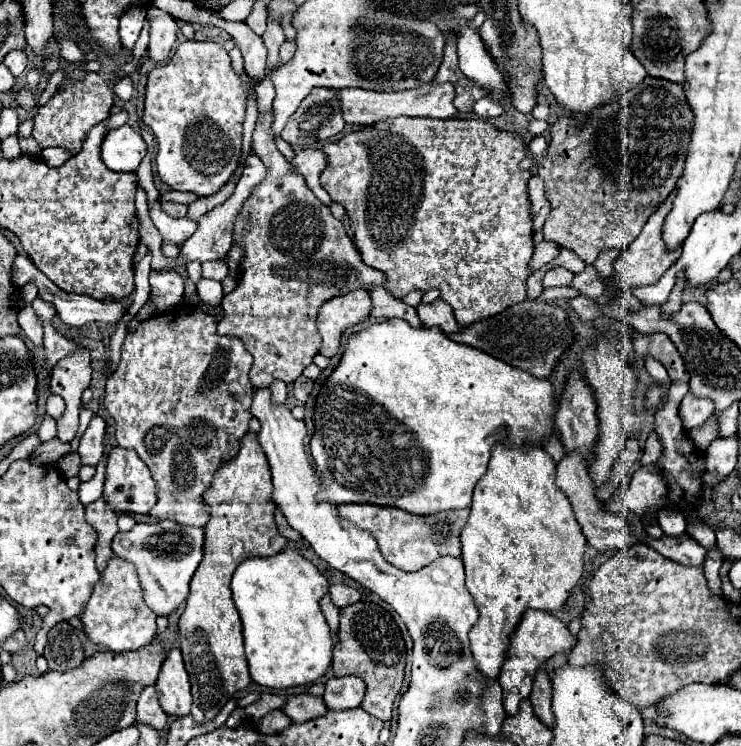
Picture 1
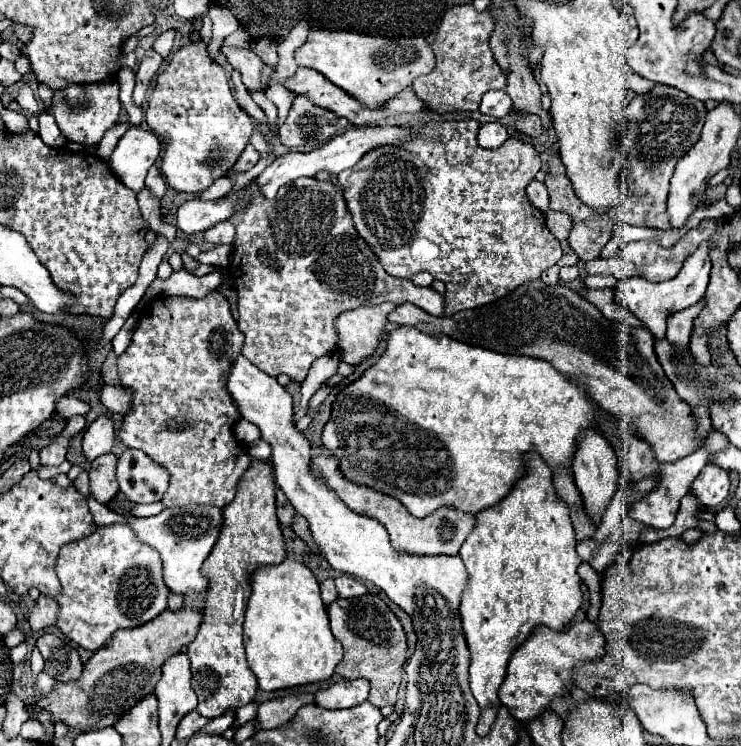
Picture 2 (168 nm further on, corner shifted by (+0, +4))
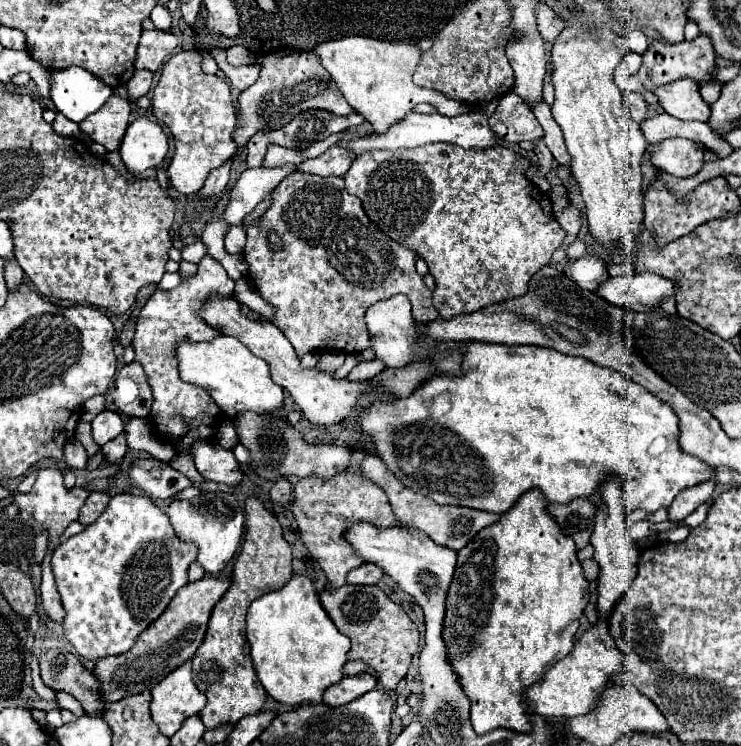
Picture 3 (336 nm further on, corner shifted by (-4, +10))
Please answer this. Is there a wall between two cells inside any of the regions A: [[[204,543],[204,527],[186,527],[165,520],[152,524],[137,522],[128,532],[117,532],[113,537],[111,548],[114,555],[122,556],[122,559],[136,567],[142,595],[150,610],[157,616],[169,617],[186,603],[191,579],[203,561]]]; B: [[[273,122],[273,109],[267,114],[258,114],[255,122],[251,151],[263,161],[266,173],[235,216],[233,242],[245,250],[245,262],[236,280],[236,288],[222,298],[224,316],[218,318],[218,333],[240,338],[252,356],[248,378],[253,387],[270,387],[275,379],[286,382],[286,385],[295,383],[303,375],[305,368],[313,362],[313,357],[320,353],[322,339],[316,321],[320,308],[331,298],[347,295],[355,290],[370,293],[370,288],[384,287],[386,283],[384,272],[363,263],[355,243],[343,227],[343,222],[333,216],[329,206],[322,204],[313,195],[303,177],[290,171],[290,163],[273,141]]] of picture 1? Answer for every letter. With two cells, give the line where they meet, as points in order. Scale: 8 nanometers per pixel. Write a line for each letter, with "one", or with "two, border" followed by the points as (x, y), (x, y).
A: one
B: one

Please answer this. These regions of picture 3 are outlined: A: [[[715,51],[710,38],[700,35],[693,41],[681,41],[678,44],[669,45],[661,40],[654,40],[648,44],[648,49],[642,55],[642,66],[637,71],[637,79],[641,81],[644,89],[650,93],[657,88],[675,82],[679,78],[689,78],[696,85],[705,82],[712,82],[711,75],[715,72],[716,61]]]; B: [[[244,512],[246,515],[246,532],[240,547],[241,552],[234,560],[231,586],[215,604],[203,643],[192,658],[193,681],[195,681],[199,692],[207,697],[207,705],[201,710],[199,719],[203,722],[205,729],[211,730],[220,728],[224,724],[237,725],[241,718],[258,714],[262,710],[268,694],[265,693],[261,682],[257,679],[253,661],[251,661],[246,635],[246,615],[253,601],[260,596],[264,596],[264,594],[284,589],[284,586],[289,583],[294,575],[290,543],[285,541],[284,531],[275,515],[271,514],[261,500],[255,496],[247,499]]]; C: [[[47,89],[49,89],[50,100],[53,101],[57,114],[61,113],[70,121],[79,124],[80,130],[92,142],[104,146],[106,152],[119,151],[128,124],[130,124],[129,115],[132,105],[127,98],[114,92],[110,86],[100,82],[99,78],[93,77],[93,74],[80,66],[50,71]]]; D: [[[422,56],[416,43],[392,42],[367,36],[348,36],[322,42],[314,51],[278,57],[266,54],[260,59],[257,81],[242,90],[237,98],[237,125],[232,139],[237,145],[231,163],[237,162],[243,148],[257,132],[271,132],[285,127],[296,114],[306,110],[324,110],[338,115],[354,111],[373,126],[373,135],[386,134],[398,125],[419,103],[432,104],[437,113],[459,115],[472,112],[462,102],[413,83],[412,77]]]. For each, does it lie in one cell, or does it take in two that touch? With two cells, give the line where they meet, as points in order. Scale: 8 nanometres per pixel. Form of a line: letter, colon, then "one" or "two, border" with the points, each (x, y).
A: one
B: one
C: two, border (113, 91), (98, 109), (89, 114), (79, 124)
D: two, border (314, 50), (329, 77), (345, 101), (354, 110)

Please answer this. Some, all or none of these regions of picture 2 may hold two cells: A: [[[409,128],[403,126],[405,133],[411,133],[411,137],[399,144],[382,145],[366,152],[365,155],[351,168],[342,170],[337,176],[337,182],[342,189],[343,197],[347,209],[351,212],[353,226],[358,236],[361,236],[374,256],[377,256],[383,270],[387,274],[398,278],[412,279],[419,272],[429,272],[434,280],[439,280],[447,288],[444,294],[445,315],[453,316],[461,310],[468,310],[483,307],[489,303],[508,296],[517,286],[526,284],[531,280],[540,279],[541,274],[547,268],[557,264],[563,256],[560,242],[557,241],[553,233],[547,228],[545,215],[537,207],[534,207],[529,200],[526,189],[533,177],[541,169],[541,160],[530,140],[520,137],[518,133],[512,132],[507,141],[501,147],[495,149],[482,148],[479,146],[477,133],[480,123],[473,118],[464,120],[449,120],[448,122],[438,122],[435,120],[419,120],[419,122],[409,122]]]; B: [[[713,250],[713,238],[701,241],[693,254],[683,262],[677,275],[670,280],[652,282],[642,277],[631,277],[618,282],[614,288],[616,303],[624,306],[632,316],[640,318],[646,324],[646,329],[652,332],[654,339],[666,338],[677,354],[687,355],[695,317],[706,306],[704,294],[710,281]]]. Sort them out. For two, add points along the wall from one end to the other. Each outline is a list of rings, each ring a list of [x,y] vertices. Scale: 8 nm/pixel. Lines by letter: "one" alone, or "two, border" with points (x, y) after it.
A: one
B: two, border (703, 297), (680, 311), (676, 311), (665, 321), (665, 337)

